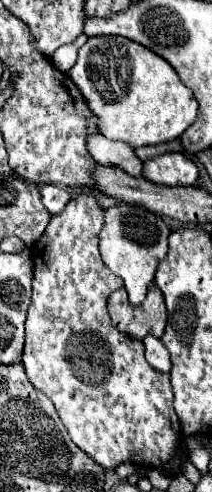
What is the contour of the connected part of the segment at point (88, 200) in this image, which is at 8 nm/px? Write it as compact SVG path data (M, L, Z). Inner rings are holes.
M74 196L60 214L52 216L42 238L32 246L34 292L26 318L22 364L30 382L54 402L72 442L102 468L110 470L122 462L146 468L168 468L180 440L180 422L174 412L170 376L154 370L146 362L142 340L130 338L110 324L106 300L124 284L100 258L98 232L102 228L102 220L104 210L98 206L94 196Z

